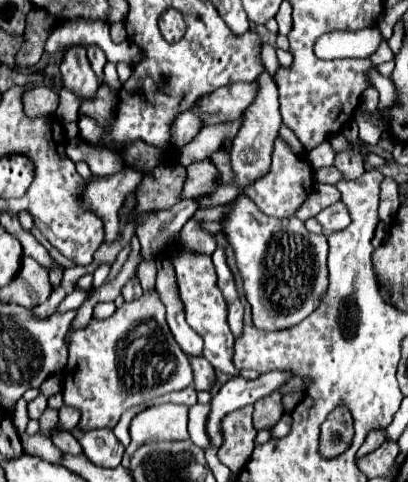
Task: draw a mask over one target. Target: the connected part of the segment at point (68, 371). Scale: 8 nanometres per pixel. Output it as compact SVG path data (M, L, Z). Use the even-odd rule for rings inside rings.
M144 293L132 303L124 303L108 319L90 319L86 327L70 335L70 359L62 371L64 405L82 411L80 429L114 429L120 415L158 395L180 391L192 383L188 355L172 339L164 319L164 305L158 293Z

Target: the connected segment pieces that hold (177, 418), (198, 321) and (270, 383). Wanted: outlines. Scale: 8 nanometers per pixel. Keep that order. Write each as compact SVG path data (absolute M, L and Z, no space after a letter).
M162 403L140 411L130 423L130 445L126 453L132 455L144 443L156 441L184 441L188 439L188 407Z
M174 235L168 241L164 255L174 265L174 273L176 273L176 281L178 281L178 289L180 289L180 299L182 299L184 311L186 311L186 323L204 339L204 357L212 363L214 369L220 369L230 375L238 375L238 369L232 365L234 335L228 327L228 305L222 297L222 291L216 285L216 271L214 271L210 255L186 251L180 243L180 235Z
M268 371L262 373L260 377L246 381L242 377L234 377L230 379L220 391L218 395L212 399L212 413L208 417L208 435L212 439L212 443L216 447L220 447L222 443L222 435L220 435L220 421L226 413L232 413L240 407L252 405L256 403L260 397L276 391L278 387L282 387L284 383L288 383L294 375L290 371Z

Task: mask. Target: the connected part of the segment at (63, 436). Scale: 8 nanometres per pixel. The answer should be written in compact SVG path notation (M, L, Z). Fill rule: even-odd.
M54 431L50 439L62 453L70 453L70 455L80 455L82 453L80 443L68 431Z

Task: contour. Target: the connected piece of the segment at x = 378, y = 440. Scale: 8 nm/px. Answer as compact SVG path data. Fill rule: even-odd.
M373 430L369 432L363 445L360 447L356 454L356 459L358 460L367 455L368 453L371 453L372 451L376 450L378 447L380 447L380 445L384 443L385 439L385 430Z

